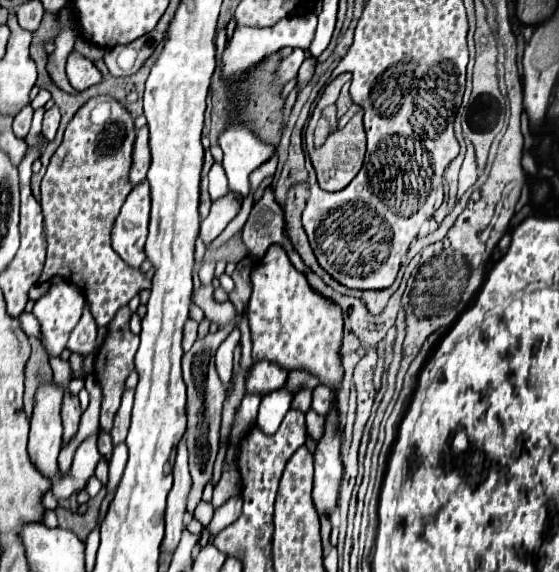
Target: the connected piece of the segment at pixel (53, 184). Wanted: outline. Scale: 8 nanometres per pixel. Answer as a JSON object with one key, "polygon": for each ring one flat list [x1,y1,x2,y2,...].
{"polygon":[[104,96,90,98,74,114,64,132,62,144,50,158,40,186,44,236,48,244,46,266,40,282,64,276,68,282,76,284,88,298,98,326,108,326,118,308,126,306,142,288,150,288,150,282,142,276,142,272,130,268,110,246,114,220,132,190,132,184,128,182,128,168,136,128,124,106,112,108,112,122,92,124,90,112,104,100]]}

